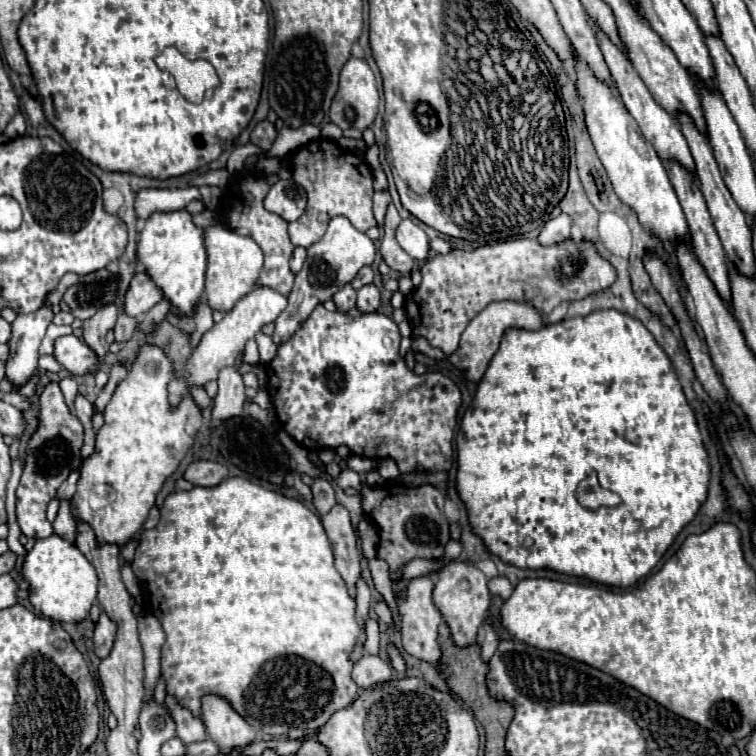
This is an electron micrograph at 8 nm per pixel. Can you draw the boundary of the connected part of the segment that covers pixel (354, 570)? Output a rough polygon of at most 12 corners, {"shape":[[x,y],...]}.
{"shape":[[335,504],[323,516],[335,568],[349,596],[361,574],[349,512]]}

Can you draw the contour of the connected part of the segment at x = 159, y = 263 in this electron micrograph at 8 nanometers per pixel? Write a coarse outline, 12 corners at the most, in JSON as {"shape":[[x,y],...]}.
{"shape":[[155,212],[137,262],[189,318],[207,254],[191,214]]}

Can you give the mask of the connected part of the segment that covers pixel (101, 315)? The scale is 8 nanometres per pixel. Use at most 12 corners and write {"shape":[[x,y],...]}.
{"shape":[[115,302],[83,322],[83,340],[103,362],[107,330],[117,322]]}

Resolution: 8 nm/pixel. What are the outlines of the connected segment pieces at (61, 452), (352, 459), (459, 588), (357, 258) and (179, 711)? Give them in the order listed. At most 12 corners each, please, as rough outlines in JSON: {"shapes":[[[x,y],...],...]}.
{"shapes":[[[59,382],[39,396],[27,442],[17,522],[27,538],[53,534],[47,504],[81,468],[83,426]],[[350,455],[347,467],[358,474],[375,468],[375,462],[368,458]],[[453,562],[437,572],[433,604],[455,646],[477,640],[487,578]],[[345,216],[307,248],[273,342],[287,342],[315,306],[365,264],[373,240]],[[167,698],[175,734],[183,744],[201,742],[207,730],[189,710]]]}

